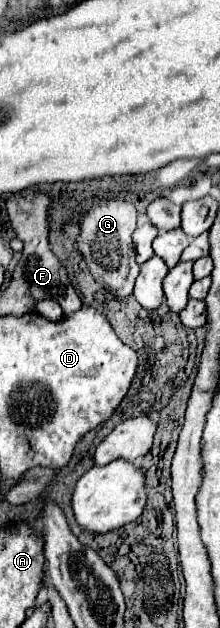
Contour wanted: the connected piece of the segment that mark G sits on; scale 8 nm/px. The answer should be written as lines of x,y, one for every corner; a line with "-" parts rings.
98,200
80,222
80,236
76,246
84,256
94,280
114,296
130,296
140,266
134,260
132,232
136,230
136,208
122,200

